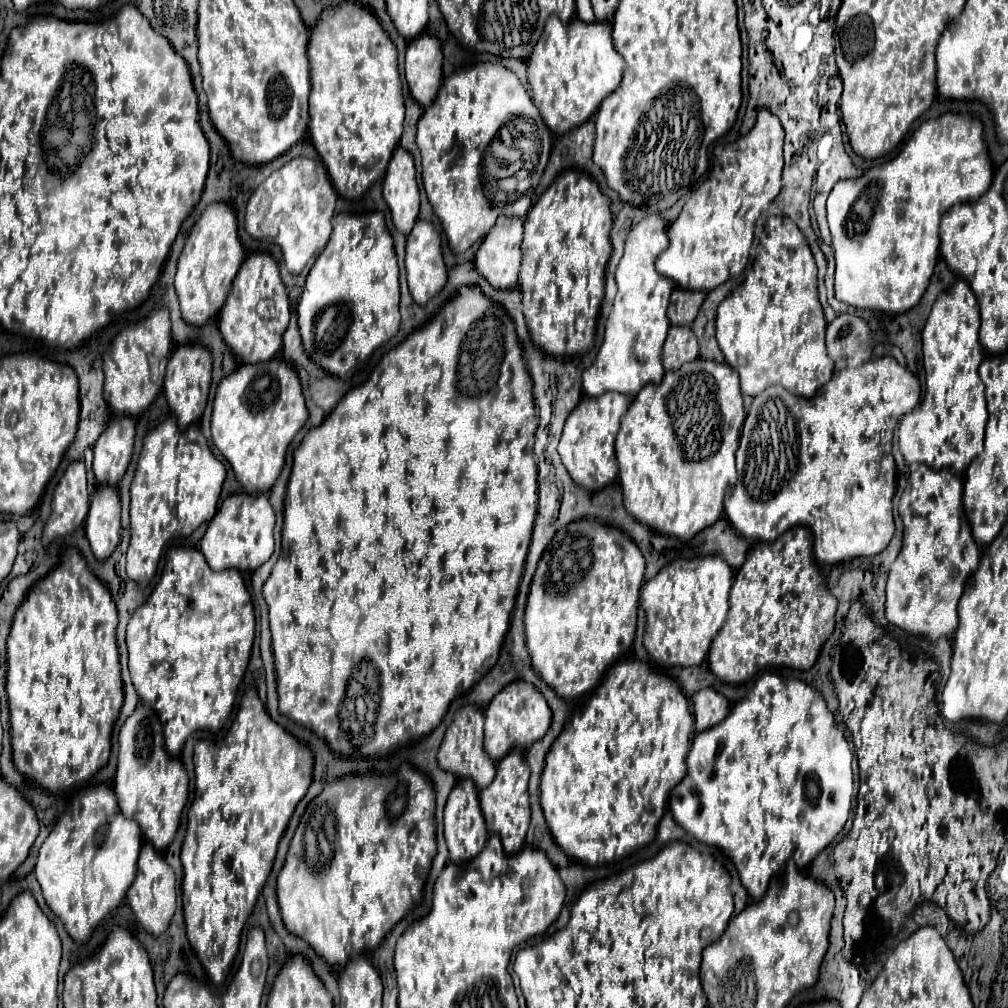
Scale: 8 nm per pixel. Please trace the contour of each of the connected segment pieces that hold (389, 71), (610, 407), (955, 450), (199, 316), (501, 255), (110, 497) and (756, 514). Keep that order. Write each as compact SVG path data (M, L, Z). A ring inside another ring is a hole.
M340 2L334 8L326 8L318 16L316 26L310 30L308 60L312 84L308 134L328 170L336 192L348 200L356 200L366 194L372 182L384 176L386 164L402 136L404 98L398 74L396 48L386 30L382 30L378 18L370 10L354 2Z
M606 392L598 398L584 396L580 404L570 412L564 432L558 444L558 454L572 480L588 492L608 486L618 476L618 464L614 460L614 440L620 430L620 418L628 408L628 398L618 392Z
M958 280L944 290L924 324L922 352L926 373L924 402L914 412L916 428L898 428L898 444L904 460L910 464L928 464L936 470L950 468L964 472L968 464L982 452L984 428L988 420L984 384L978 378L978 366L984 353L978 342L978 304L968 282Z
M224 202L210 204L190 230L186 246L178 258L174 288L178 294L184 322L202 326L220 312L242 260L244 260L244 248L238 236L238 218L234 208Z
M498 218L492 232L484 238L476 252L474 264L478 272L494 284L494 288L516 288L520 272L522 220Z
M98 486L90 500L86 538L98 560L108 558L120 542L120 496L116 488Z
M884 356L884 358L876 358L870 360L862 366L856 368L848 368L848 370L840 370L834 372L832 380L820 388L820 392L812 398L800 398L794 396L790 392L786 392L784 388L766 388L766 392L762 392L760 396L754 398L748 416L744 420L744 428L742 428L742 436L740 436L740 448L736 452L736 468L738 468L738 482L734 486L734 490L726 492L724 498L724 512L730 520L730 524L746 538L756 538L756 540L776 540L782 532L786 532L786 528L790 526L806 526L810 528L810 532L814 534L814 556L820 564L840 564L846 560L854 560L860 556L876 556L880 554L892 540L894 536L894 516L892 516L892 498L894 498L894 490L896 490L896 464L892 458L892 436L894 436L894 428L898 424L898 420L902 418L902 414L912 412L914 408L918 408L920 402L920 382L918 378L908 372L906 368L902 368L894 358Z

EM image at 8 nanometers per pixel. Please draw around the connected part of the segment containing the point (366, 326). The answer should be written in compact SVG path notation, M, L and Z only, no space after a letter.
M372 212L370 216L356 214L336 214L332 218L332 238L316 258L312 270L308 272L304 292L298 300L298 326L306 354L330 374L350 380L360 364L382 344L386 344L396 332L400 324L400 284L398 284L398 264L392 246L392 236L384 224L384 216L380 212Z

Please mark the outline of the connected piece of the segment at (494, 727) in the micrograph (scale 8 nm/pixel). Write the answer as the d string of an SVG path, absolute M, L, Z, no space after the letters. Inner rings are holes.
M514 680L500 694L496 694L492 698L488 708L484 710L484 716L486 716L484 750L488 752L488 756L492 760L500 760L502 756L506 756L506 752L510 748L526 750L526 748L530 748L530 744L540 740L550 726L552 712L536 686L532 686L524 680Z

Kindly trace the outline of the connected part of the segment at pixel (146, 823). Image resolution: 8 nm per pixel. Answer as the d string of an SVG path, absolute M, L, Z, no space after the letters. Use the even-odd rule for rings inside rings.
M138 704L136 710L128 716L120 728L118 744L118 768L114 776L118 806L122 808L124 816L130 816L140 824L144 840L162 852L172 842L182 810L188 802L188 774L184 764L166 752L160 718L146 704Z

